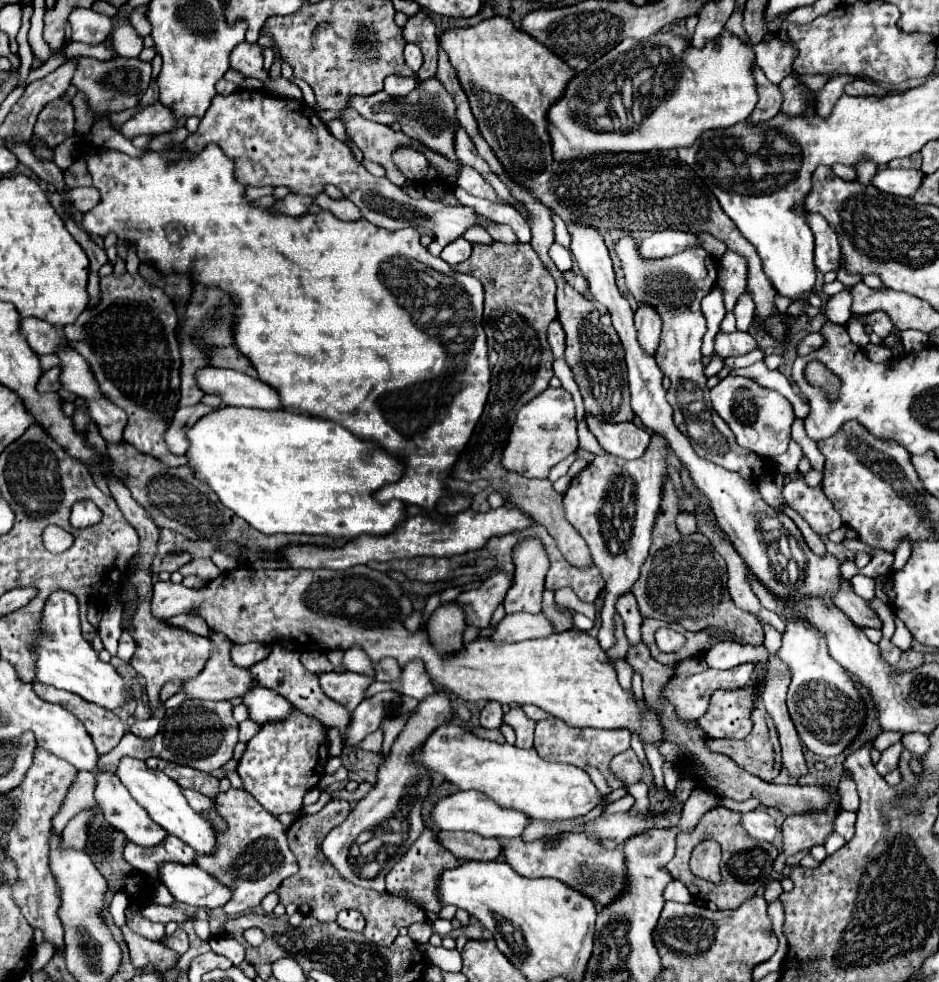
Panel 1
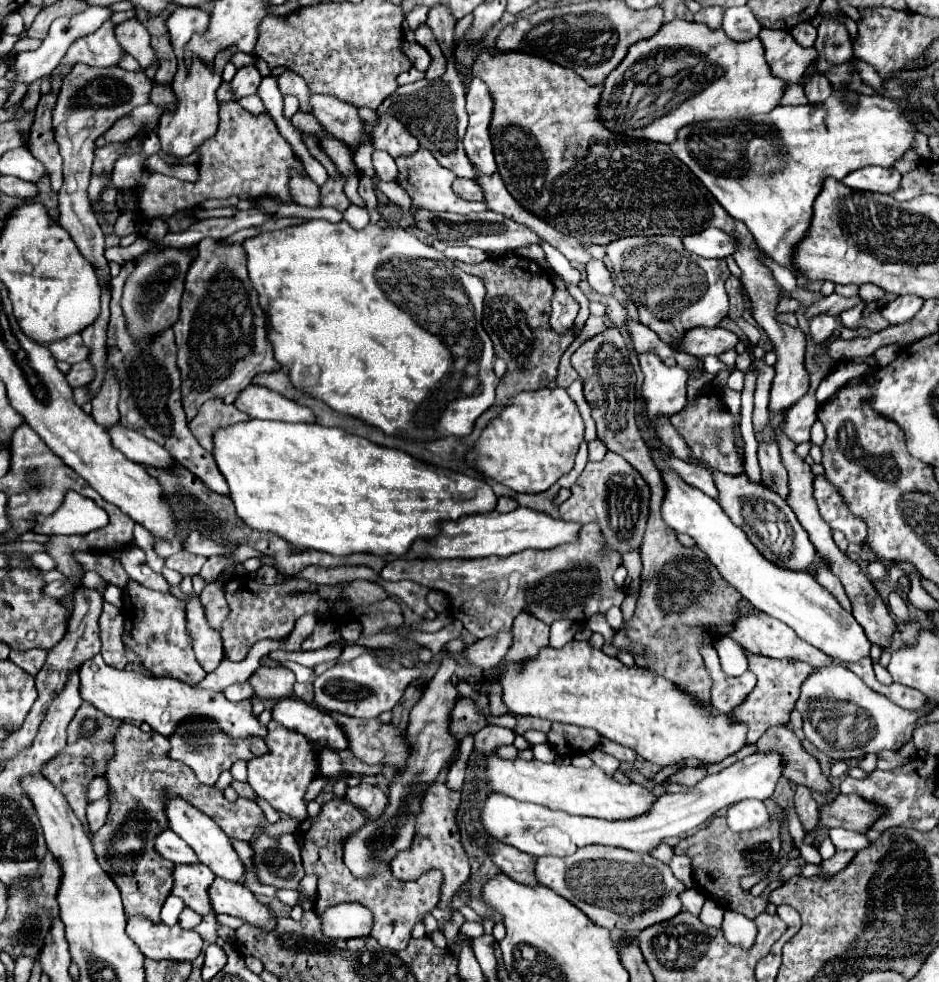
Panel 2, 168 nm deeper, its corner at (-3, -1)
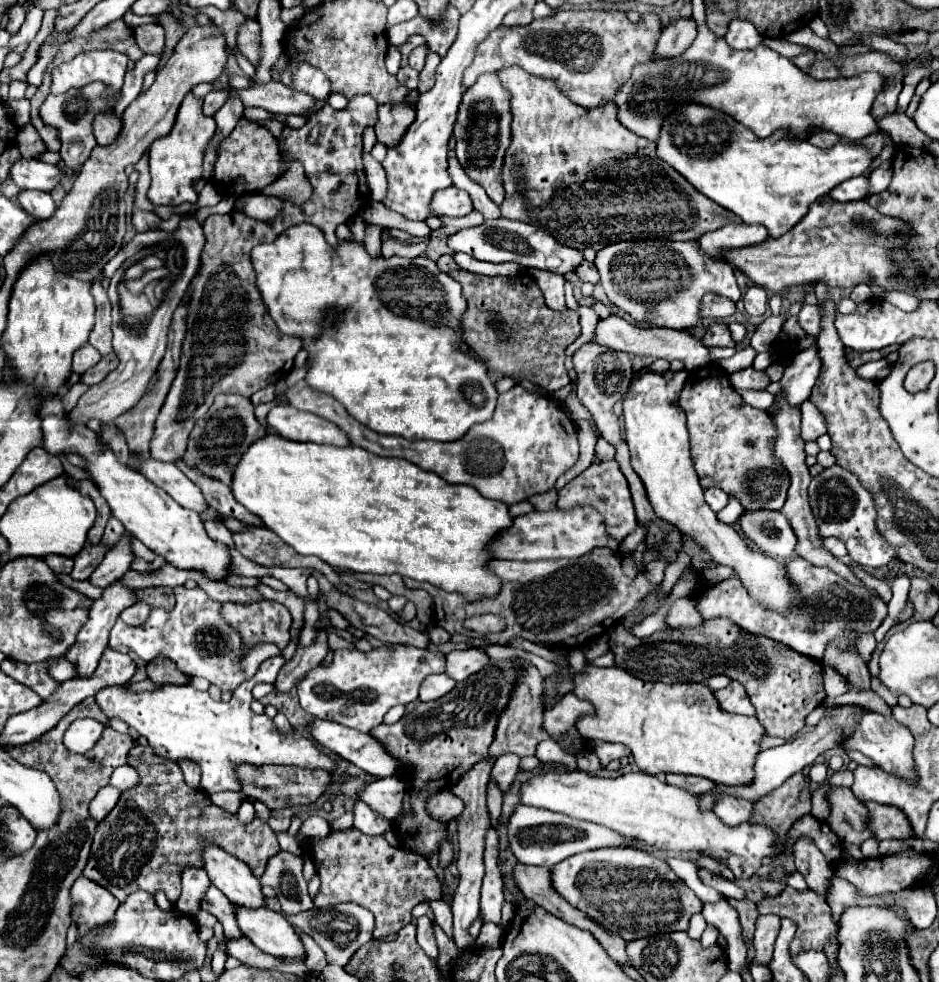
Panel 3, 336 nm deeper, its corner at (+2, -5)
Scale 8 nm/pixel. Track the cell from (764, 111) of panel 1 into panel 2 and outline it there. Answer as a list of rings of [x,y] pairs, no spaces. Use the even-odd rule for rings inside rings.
[[[789,83],[783,91],[779,105],[807,105],[807,99],[803,95],[803,87],[799,83]]]

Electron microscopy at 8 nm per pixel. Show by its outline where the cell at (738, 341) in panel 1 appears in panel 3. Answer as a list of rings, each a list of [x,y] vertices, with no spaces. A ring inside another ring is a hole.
[[[610,315],[606,319],[600,319],[590,341],[604,345],[604,347],[610,347],[610,349],[616,349],[616,351],[634,353],[634,355],[640,355],[640,357],[656,357],[656,359],[662,357],[662,359],[668,359],[668,361],[682,359],[686,363],[688,371],[706,367],[710,363],[708,361],[708,349],[692,333],[684,333],[684,331],[676,331],[676,329],[662,329],[662,327],[638,327],[638,325],[624,321],[618,315]]]

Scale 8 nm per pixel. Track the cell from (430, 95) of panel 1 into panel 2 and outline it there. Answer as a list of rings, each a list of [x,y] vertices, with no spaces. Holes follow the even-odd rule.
[[[453,63],[447,65],[447,71],[443,73],[441,79],[435,81],[421,79],[397,87],[397,91],[377,107],[377,115],[395,115],[409,129],[409,133],[419,141],[421,147],[429,147],[433,157],[443,167],[451,169],[457,177],[477,179],[465,155],[465,149],[461,147],[467,129],[467,111],[465,111],[465,91]]]

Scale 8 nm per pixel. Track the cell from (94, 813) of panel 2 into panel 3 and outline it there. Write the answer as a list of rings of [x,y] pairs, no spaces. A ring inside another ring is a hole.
[[[112,785],[102,787],[102,789],[98,791],[98,795],[96,795],[96,797],[92,799],[92,803],[90,803],[90,813],[92,813],[92,817],[94,817],[96,821],[102,821],[102,819],[112,811],[112,807],[118,803],[120,795],[122,795],[122,791],[116,789],[116,787],[112,787]]]

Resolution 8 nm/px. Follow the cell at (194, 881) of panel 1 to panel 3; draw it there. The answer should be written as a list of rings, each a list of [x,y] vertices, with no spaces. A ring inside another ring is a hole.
[[[246,909],[236,911],[242,933],[264,953],[280,959],[306,959],[300,933],[286,921],[282,913],[272,909]]]

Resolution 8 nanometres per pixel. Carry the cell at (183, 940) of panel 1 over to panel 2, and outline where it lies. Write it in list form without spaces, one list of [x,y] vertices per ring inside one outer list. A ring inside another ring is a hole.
[[[131,917],[127,921],[127,935],[149,959],[193,961],[203,949],[203,939],[195,931],[185,931],[179,925],[153,925],[145,917]]]

